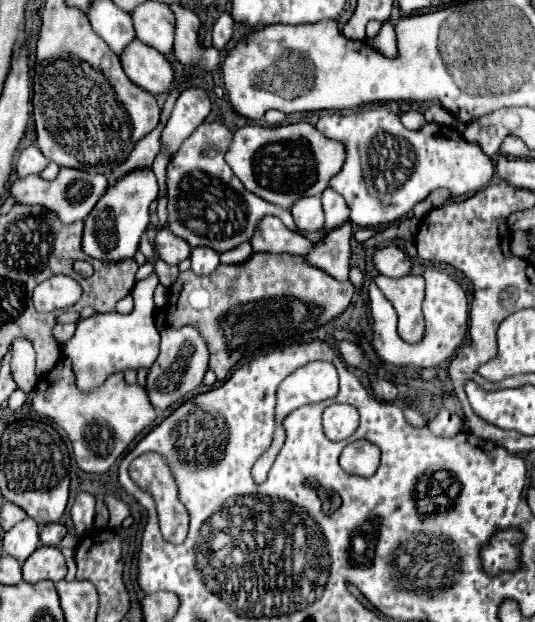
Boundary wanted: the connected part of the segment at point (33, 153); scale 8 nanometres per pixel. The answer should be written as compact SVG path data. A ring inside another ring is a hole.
M36 145L26 147L16 163L16 177L26 177L26 175L38 175L46 169L48 159L42 155L42 151Z

